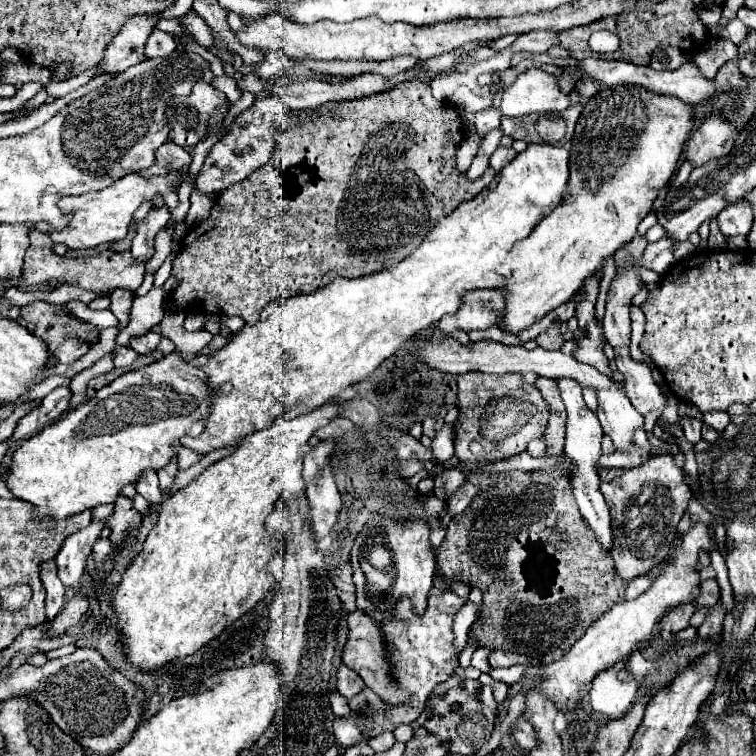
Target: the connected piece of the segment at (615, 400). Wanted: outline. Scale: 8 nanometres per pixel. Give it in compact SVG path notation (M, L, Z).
M598 389L598 419L604 433L614 441L616 451L628 449L634 443L634 429L644 423L642 415L632 407L624 389Z

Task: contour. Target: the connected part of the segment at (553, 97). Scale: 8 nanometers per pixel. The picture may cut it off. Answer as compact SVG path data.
M530 65L502 97L502 113L520 117L528 113L564 111L570 107L570 95L558 87L558 77Z

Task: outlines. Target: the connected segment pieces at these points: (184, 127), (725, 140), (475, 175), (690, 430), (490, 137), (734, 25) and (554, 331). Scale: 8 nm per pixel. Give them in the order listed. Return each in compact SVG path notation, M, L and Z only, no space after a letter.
M196 81L190 95L174 97L166 109L166 121L170 121L170 141L188 149L198 143L206 133L206 123L216 107L226 101L226 95L214 89L206 81Z
M710 115L698 129L692 131L686 145L686 159L694 161L696 167L712 159L720 159L730 153L736 137L738 129L730 121L720 115Z
M476 156L470 168L466 172L470 181L475 181L484 174L484 171L489 167L489 159L484 156Z
M680 417L680 427L684 431L684 437L690 443L698 443L700 437L700 429L702 429L702 421L700 419L690 419L690 417Z
M498 127L498 129L494 129L494 131L490 131L490 133L484 137L484 141L482 141L482 145L480 145L480 151L478 151L478 153L486 155L486 157L490 157L490 155L492 155L492 151L500 145L502 137L504 137L504 133L502 133L502 129L500 129L500 127Z
M738 18L728 22L726 27L720 27L720 37L732 41L734 44L740 44L747 36L749 28Z
M550 327L546 329L546 333L538 335L538 345L540 347L546 347L546 349L560 349L564 345L564 339L562 339L562 333L560 333L560 327Z

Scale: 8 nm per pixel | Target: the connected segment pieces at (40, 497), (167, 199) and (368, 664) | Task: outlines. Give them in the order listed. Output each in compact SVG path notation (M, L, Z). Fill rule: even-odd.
M178 351L166 355L164 359L160 361L154 361L142 369L136 369L136 371L128 371L124 375L120 375L118 379L114 379L110 385L102 387L92 399L88 399L86 403L82 403L78 409L70 411L68 415L64 415L62 419L58 419L56 423L50 423L46 425L40 433L36 433L34 437L30 439L24 439L20 441L20 445L16 447L14 455L12 455L12 463L10 463L10 469L6 473L6 487L12 491L12 495L16 499L22 499L22 501L28 501L32 507L34 507L34 517L36 519L44 519L44 517L50 517L50 519L66 519L70 515L76 515L76 513L82 513L86 509L94 509L102 503L112 503L116 501L120 489L128 483L134 483L136 477L140 477L140 473L144 469L162 469L168 465L168 461L172 459L174 451L172 451L172 443L178 443L178 439L182 435L200 435L204 431L204 425L208 421L208 385L204 385L204 373L200 373L198 367L194 365L188 365L180 355Z
M170 173L166 177L150 177L150 179L146 179L142 175L126 175L102 191L92 191L92 193L84 193L84 195L76 195L76 197L62 197L58 201L58 207L62 209L64 215L72 215L72 221L62 231L56 231L56 229L52 229L52 225L42 225L42 223L34 225L34 229L40 233L48 233L54 245L64 243L70 249L94 249L98 245L124 239L128 233L128 227L132 223L134 211L144 201L152 201L156 193L162 193L164 203L170 209L174 209L178 205L178 195L172 189L172 183L176 179L178 179L176 173Z
M356 609L354 613L348 615L348 641L342 649L342 661L346 661L346 665L350 669L354 669L362 681L382 699L388 703L400 703L408 699L408 693L400 693L400 689L396 689L396 685L392 683L392 675L388 669L388 657L386 657L386 649L384 649L384 641L382 635L376 627L376 623L362 613L360 609Z

